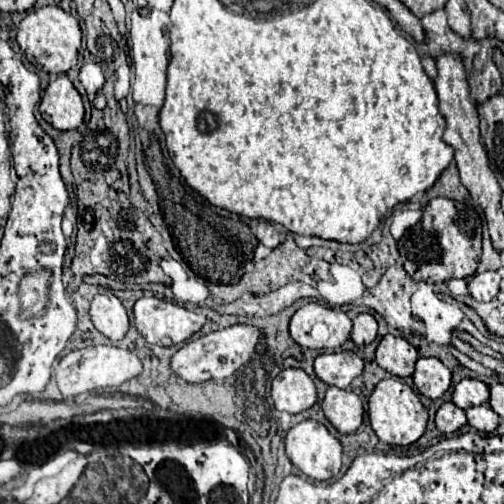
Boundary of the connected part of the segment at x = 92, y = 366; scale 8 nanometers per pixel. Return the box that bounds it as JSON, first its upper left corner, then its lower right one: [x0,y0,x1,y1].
[55,346,143,398]

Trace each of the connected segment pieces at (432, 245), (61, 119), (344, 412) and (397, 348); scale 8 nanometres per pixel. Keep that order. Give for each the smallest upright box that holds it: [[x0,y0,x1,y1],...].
[[401,198,481,282],[41,74,83,130],[323,386,363,434],[375,334,419,378]]

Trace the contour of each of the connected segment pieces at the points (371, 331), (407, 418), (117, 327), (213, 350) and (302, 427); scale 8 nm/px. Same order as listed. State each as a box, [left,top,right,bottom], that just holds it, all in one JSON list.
[[351,314,377,346],[369,378,429,446],[91,292,129,342],[171,324,263,382],[285,420,341,480]]

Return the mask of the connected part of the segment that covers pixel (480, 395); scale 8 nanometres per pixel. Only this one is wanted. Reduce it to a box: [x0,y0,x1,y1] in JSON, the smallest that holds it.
[453,378,491,410]

